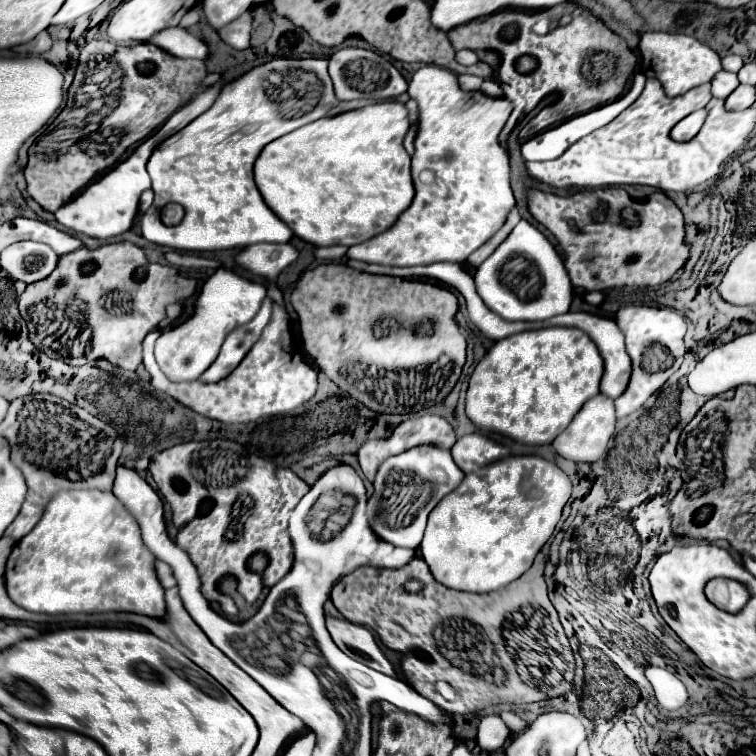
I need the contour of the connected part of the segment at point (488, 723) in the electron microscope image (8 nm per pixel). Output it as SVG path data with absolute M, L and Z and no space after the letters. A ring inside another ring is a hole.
M495 714L485 716L485 718L481 718L481 722L479 722L477 744L479 744L485 752L499 750L499 748L505 744L509 732L511 732L511 730L505 726L505 722L503 722L499 716L495 716Z

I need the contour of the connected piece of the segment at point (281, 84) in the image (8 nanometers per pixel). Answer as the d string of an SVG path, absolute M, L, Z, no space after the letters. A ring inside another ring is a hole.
M275 58L255 66L225 84L207 112L153 150L147 172L153 180L155 202L141 216L141 236L153 244L183 252L245 248L257 242L289 242L293 232L269 210L253 180L253 164L263 146L323 116L335 116L377 102L380 100L337 100L325 58ZM167 202L177 202L185 208L185 218L179 226L167 228L161 224L159 210Z

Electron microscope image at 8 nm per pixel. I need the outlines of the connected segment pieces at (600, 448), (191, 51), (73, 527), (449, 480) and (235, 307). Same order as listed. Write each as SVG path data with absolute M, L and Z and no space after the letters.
M597 394L593 400L585 402L585 406L575 414L573 422L567 426L565 432L561 432L559 438L555 438L553 448L559 456L571 460L571 462L597 462L603 452L607 450L607 444L615 432L615 408L613 400Z
M183 28L161 30L149 42L177 58L205 58L205 52L207 52L205 44L197 36L191 36Z
M63 490L47 504L41 522L13 548L5 582L9 598L29 610L41 614L77 614L77 612L135 612L153 618L165 614L163 586L153 570L155 556L143 544L137 520L113 496L101 490Z
M417 446L387 458L375 476L375 492L367 506L371 528L393 546L415 550L421 544L429 512L441 502L443 496L461 484L463 476L465 474L453 462L451 452L437 446Z
M226 268L219 269L222 270L217 270L202 285L195 314L173 330L165 330L155 342L157 364L171 382L197 380L205 372L205 368L215 362L227 334L237 326L251 322L263 298L267 296L267 288L264 285L247 280Z

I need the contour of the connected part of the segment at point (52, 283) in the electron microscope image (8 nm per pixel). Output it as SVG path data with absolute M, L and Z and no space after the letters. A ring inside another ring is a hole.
M119 242L119 244L107 244L101 248L95 248L93 252L85 246L59 258L55 274L49 278L43 278L41 282L29 284L19 298L19 310L25 316L29 316L29 308L43 302L51 302L57 306L57 298L65 298L65 302L79 300L85 304L85 322L91 326L91 350L85 354L85 360L97 360L105 358L111 364L125 368L125 370L137 370L137 366L143 362L141 356L141 342L143 338L157 328L157 324L165 316L167 304L173 304L177 300L185 300L195 292L197 280L185 278L177 272L173 266L161 266L151 264L141 248L137 248L131 242ZM85 264L95 264L93 272L83 272ZM137 268L145 268L143 278L135 278ZM117 292L129 294L131 306L127 308L125 298L117 298Z

